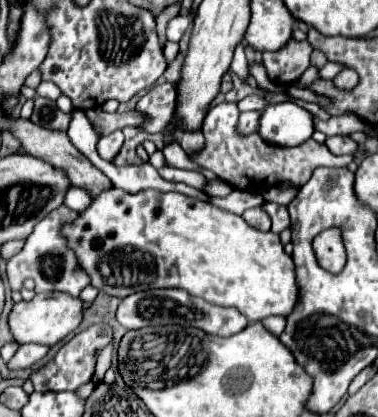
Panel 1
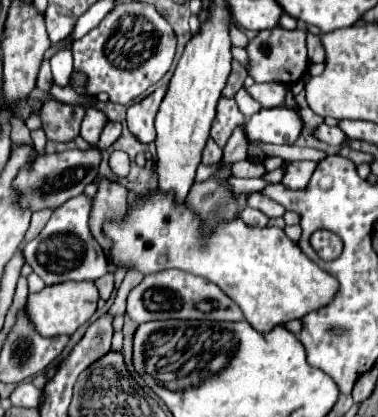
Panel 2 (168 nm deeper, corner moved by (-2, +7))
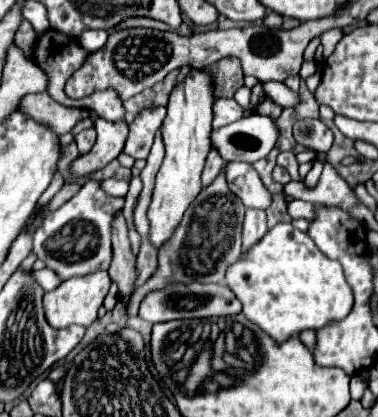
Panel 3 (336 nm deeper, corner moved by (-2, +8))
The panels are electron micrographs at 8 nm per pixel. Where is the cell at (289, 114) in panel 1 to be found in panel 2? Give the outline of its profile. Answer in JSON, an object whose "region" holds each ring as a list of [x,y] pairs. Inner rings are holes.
{"region":[[[288,107],[260,109],[244,127],[248,133],[248,161],[262,163],[260,143],[292,145],[302,131],[302,119]]]}

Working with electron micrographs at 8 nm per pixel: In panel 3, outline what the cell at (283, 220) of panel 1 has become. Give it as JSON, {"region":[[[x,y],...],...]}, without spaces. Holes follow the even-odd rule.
{"region":[[[228,162],[226,168],[228,168],[228,186],[236,196],[240,196],[246,208],[260,208],[260,210],[270,208],[272,194],[266,190],[252,164]]]}

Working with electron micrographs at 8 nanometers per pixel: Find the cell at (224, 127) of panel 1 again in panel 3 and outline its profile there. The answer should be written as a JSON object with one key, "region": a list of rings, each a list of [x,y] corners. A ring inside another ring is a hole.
{"region":[[[216,98],[214,102],[214,128],[222,128],[230,122],[244,118],[244,108],[234,98]]]}

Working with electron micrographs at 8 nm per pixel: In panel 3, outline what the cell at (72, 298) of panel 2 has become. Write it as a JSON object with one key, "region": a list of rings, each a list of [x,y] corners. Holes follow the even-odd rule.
{"region":[[[94,272],[94,274],[88,274],[88,276],[82,276],[82,278],[70,278],[66,282],[62,282],[56,290],[52,292],[46,292],[44,294],[44,314],[46,314],[46,320],[52,328],[60,330],[60,328],[68,328],[72,324],[78,324],[78,326],[90,326],[96,316],[98,316],[98,308],[102,306],[102,300],[110,288],[110,276],[108,272]]]}

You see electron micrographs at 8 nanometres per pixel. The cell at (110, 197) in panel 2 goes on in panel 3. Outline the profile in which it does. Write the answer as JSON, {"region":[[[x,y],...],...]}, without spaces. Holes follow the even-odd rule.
{"region":[[[116,212],[112,220],[112,262],[110,262],[110,278],[118,284],[120,294],[128,296],[132,292],[136,272],[134,272],[134,262],[136,256],[130,252],[130,242],[128,242],[128,226],[124,212]]]}

